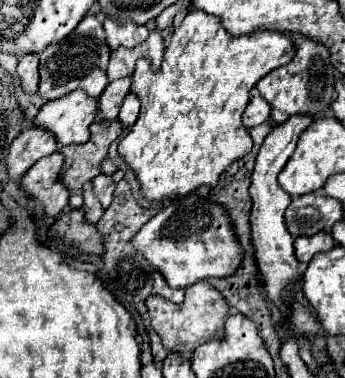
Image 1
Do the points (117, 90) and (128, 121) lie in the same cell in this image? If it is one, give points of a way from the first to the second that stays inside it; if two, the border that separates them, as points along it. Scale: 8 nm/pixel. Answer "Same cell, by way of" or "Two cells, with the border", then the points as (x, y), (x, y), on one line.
Two cells, with the border (117, 120), (118, 113), (120, 112), (122, 103), (124, 102), (126, 95), (128, 95), (128, 93), (131, 92)

